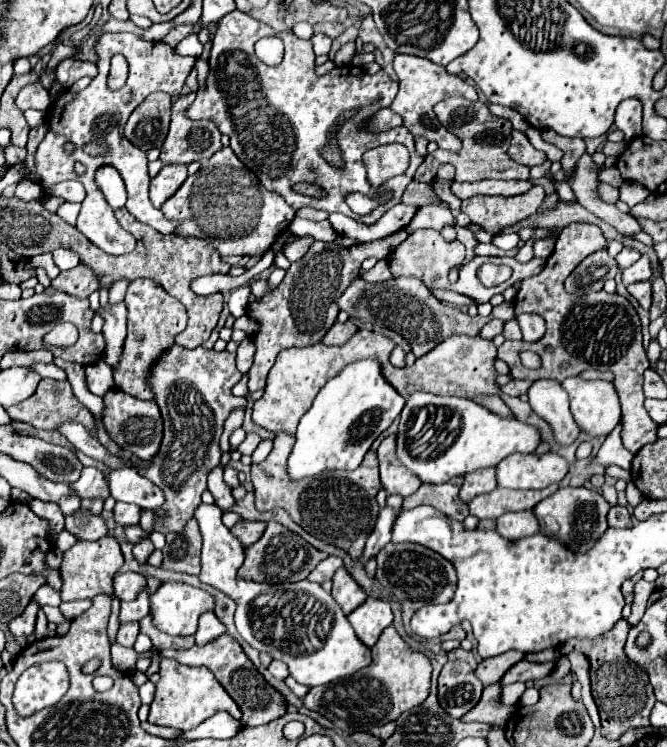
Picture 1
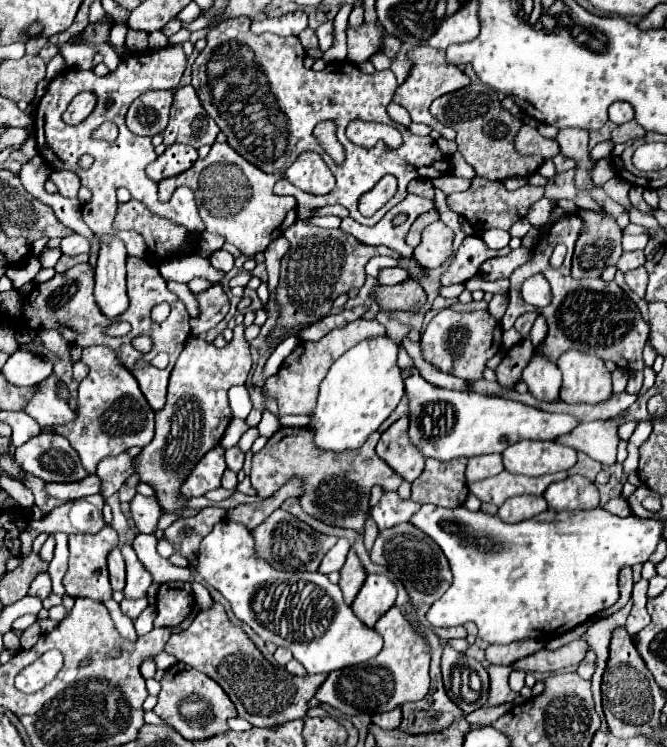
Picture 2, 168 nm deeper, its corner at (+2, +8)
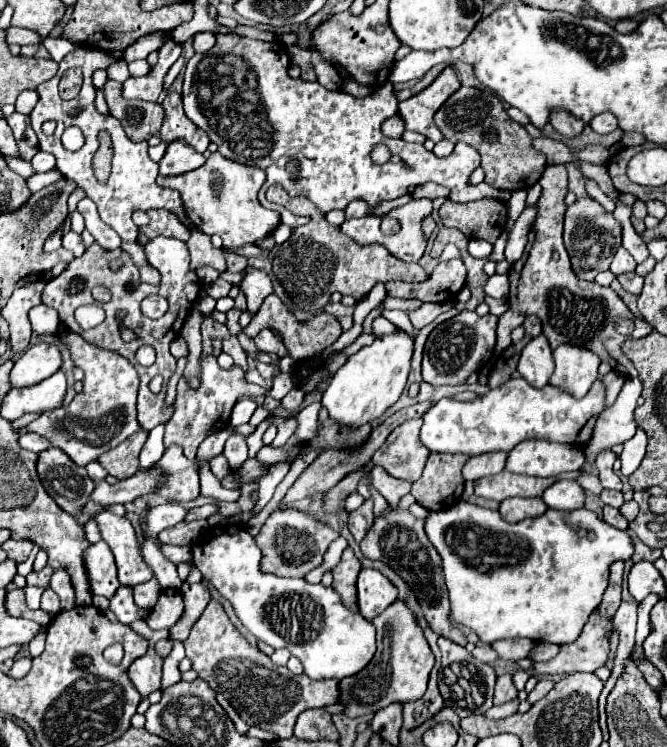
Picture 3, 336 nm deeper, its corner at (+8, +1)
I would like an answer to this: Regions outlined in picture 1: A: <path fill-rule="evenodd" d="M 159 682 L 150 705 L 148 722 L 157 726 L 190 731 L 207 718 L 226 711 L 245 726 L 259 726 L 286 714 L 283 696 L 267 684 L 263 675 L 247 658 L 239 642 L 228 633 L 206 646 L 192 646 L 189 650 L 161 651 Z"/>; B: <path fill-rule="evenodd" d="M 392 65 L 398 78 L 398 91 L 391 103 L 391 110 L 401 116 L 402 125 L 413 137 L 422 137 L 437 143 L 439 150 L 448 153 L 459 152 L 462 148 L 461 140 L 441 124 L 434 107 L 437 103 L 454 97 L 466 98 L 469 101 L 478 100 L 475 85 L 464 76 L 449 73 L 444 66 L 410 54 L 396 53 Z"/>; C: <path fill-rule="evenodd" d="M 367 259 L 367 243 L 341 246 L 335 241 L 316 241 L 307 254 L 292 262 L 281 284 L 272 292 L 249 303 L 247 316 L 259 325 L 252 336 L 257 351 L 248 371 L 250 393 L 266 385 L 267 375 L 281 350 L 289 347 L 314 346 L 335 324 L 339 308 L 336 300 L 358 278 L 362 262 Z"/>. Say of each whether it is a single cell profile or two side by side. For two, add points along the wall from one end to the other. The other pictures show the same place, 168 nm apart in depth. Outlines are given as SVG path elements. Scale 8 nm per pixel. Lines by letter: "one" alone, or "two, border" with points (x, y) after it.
A: two, border (162, 657), (169, 657), (189, 666), (206, 667), (238, 705), (240, 719)
B: one
C: one

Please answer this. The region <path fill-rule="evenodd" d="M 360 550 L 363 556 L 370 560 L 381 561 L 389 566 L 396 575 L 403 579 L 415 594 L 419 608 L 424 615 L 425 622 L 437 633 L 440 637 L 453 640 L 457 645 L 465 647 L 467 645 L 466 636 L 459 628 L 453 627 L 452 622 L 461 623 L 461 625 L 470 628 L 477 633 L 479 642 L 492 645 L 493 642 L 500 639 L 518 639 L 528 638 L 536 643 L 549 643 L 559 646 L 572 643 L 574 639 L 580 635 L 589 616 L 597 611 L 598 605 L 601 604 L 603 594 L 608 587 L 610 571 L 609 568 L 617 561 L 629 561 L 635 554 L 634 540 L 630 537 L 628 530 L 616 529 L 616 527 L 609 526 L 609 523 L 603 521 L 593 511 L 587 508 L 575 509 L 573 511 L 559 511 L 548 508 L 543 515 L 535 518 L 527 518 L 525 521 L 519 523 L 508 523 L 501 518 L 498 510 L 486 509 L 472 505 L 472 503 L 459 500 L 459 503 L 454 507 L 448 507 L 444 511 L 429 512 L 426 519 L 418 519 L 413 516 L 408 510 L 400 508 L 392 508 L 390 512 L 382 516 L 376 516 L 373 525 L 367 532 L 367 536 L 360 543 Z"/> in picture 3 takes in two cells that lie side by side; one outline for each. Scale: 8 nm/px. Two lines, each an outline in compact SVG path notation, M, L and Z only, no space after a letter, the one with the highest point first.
M459 500L454 507L448 507L444 511L429 512L424 519L424 531L429 538L429 542L433 544L435 550L442 559L442 573L446 582L448 596L450 599L450 611L448 618L450 622L461 623L461 625L470 628L477 633L479 642L492 645L493 642L500 639L518 639L528 638L536 643L549 643L559 646L572 643L574 639L580 635L589 616L597 611L598 605L601 604L603 594L608 587L610 571L609 568L617 561L629 561L635 554L634 540L630 537L628 530L616 529L609 526L609 523L603 521L593 511L587 508L575 509L573 511L559 511L548 508L543 515L535 518L527 518L519 523L508 523L501 518L498 510L486 509L472 505L472 503Z
M392 508L382 516L376 516L367 536L360 543L363 556L370 560L381 561L389 566L396 575L403 579L415 594L425 622L440 637L453 640L457 645L467 645L466 636L459 628L453 627L448 618L450 599L448 596L442 559L424 531L424 519L418 519L408 510Z

